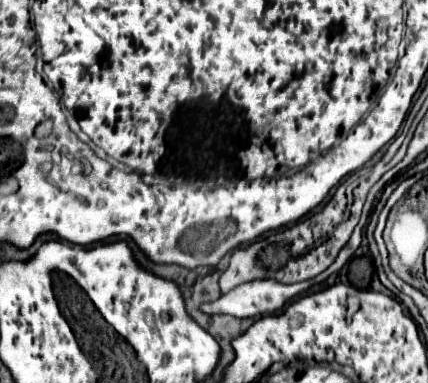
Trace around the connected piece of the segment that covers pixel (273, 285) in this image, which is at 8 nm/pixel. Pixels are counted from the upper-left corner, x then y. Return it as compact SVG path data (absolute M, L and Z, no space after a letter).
M254 279L224 293L216 303L204 303L202 311L208 311L212 315L226 313L240 319L266 315L266 313L274 313L276 309L282 309L286 301L290 301L294 295L302 293L310 285L312 281L286 285L274 279Z

